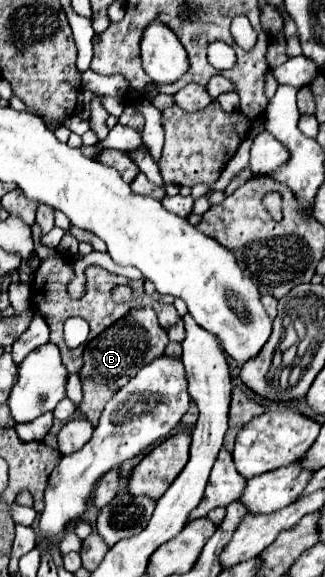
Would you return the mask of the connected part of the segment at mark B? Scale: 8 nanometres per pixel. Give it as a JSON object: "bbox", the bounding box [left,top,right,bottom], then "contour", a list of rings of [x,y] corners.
{"bbox":[79,306,169,426],"contour":[[[149,306],[133,308],[131,312],[127,312],[127,316],[111,324],[111,328],[103,330],[97,338],[87,342],[83,352],[85,364],[79,372],[79,378],[83,384],[83,402],[79,406],[81,414],[87,416],[87,420],[95,426],[105,408],[105,402],[123,384],[127,384],[129,378],[141,370],[141,366],[149,364],[155,356],[163,356],[167,344],[169,344],[167,332],[159,326],[155,310]]]}

